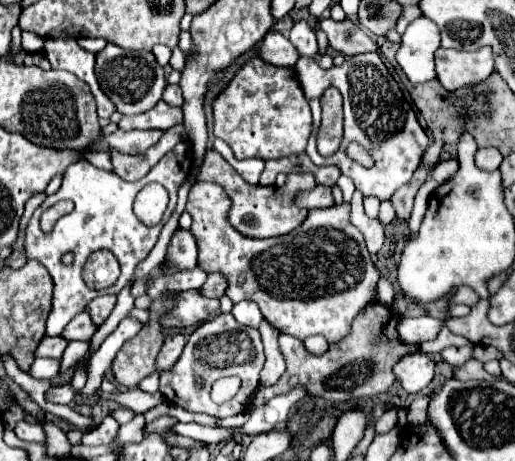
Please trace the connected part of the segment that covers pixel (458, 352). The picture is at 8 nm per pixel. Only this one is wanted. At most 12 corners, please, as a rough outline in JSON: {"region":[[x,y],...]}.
{"region":[[474,345],[448,347],[442,359],[452,369],[462,367],[472,359]]}

